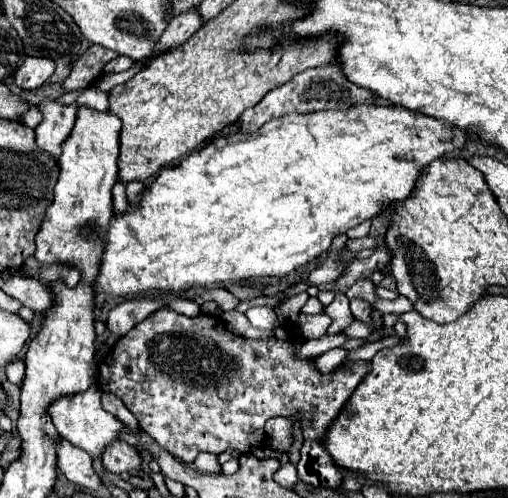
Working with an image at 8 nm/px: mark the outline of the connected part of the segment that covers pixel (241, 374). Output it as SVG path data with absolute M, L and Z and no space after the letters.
M162 308L136 324L114 344L98 366L96 382L102 392L112 392L124 402L150 438L184 462L194 462L198 452L222 454L226 450L238 450L240 454L246 454L264 448L264 424L274 416L296 418L304 440L324 444L330 424L334 424L346 400L368 374L368 362L344 362L332 372L322 374L316 368L316 358L296 356L304 342L306 340L300 336L250 340L228 332L220 318L208 314L188 318L174 310Z

